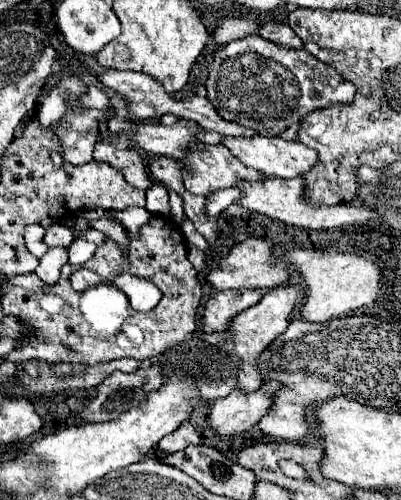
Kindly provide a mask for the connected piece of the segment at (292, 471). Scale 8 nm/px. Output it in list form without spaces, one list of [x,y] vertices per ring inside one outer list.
[[[288,459],[288,463],[280,463],[282,471],[288,475],[288,477],[298,477],[298,479],[308,479],[308,473],[298,465],[298,463],[292,463]]]

